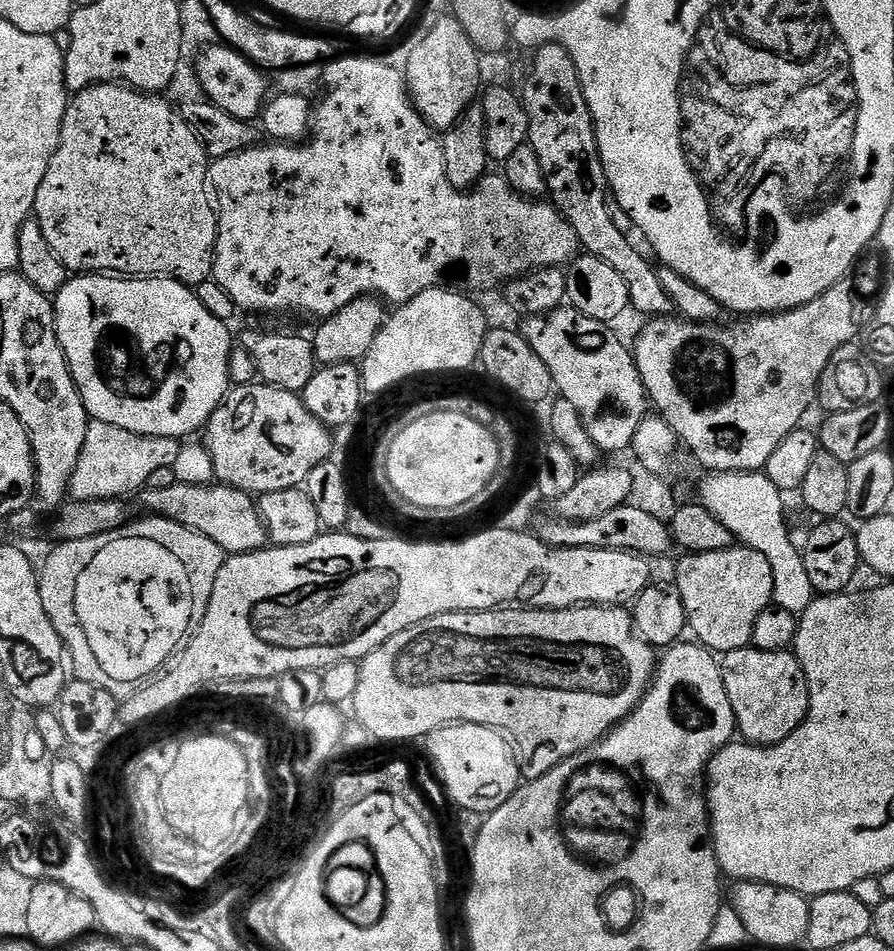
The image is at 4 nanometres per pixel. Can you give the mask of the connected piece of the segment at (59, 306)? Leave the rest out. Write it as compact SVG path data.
M76 274L68 279L60 292L56 293L54 307L58 342L64 351L70 374L78 386L78 394L92 420L118 426L121 430L130 430L130 434L139 436L165 436L171 440L188 438L191 437L188 436L191 432L196 432L199 428L201 431L207 425L214 410L218 410L218 406L230 391L228 371L234 336L228 333L229 325L225 321L214 318L214 314L210 314L210 310L206 310L206 306L198 302L195 291L189 285L167 278L121 278L116 274Z

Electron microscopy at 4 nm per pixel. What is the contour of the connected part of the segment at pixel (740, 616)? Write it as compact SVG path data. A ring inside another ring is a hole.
M733 546L726 550L714 550L710 554L694 552L681 555L676 564L675 586L682 596L685 607L687 627L693 632L695 639L713 654L723 654L749 647L754 634L754 622L758 622L758 614L773 603L774 570L770 562L766 562L766 554L758 554L758 550Z

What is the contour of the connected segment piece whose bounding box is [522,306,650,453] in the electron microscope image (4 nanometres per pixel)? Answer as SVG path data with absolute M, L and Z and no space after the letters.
M561 306L549 312L547 316L530 316L523 321L522 335L526 342L546 362L546 370L550 370L555 391L574 410L580 412L590 438L597 449L604 452L627 453L634 442L634 434L638 434L638 426L642 426L645 416L650 412L648 391L644 388L642 378L638 374L636 357L631 351L624 349L624 344L611 332L609 325L603 320L595 320L586 314L577 312L571 306Z

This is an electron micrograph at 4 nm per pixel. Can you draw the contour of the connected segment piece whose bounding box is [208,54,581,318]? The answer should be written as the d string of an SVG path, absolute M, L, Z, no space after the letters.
M349 54L343 58L337 58L323 69L324 80L328 83L329 92L321 98L320 104L315 105L312 114L312 127L310 135L300 142L260 142L255 148L247 148L241 152L231 152L226 158L211 161L208 170L208 182L211 191L214 193L214 207L218 213L216 218L216 250L212 257L212 274L211 279L218 282L218 286L222 286L222 290L226 290L226 294L230 294L230 298L236 303L237 309L241 313L244 312L301 312L304 316L320 316L319 318L327 318L333 316L338 310L342 310L342 306L350 306L350 302L354 302L360 296L375 296L381 301L387 302L392 306L399 306L410 302L418 294L422 294L422 290L427 288L442 288L445 286L455 286L460 290L472 290L468 288L492 288L495 284L503 285L505 282L524 275L525 272L535 272L538 268L554 268L564 266L569 263L581 251L580 240L576 237L576 232L570 226L570 222L564 220L564 215L557 210L556 205L551 202L537 202L535 199L522 196L515 192L508 185L508 181L503 175L493 174L485 175L484 179L471 190L461 190L452 188L450 182L446 178L446 164L444 162L444 145L441 137L428 125L418 114L418 110L412 105L411 98L408 97L408 86L404 79L404 73L399 67L391 68L388 64L383 64L380 60L367 60L364 56L355 56Z

